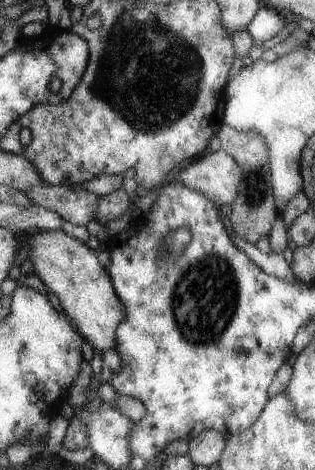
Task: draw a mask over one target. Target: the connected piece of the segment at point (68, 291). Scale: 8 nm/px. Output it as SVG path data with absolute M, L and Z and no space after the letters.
M62 230L44 231L31 238L22 236L22 244L29 244L28 258L33 262L37 278L57 296L66 316L92 348L99 352L115 349L116 330L125 320L126 312L116 295L108 270L97 259L97 251Z

